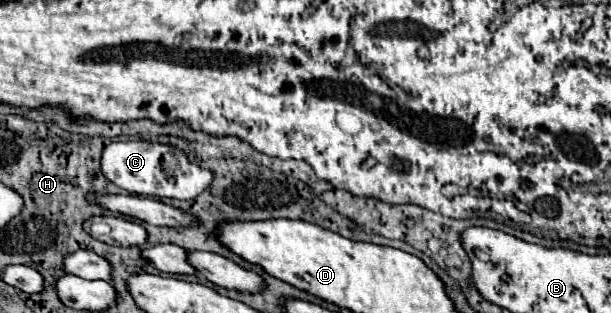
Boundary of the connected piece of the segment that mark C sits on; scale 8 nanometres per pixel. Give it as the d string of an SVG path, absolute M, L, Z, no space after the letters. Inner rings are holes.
M128 140L112 142L102 152L102 172L116 186L138 196L158 196L158 198L176 198L192 200L204 192L212 180L214 172L190 162L186 152L170 144L148 142L148 140Z

